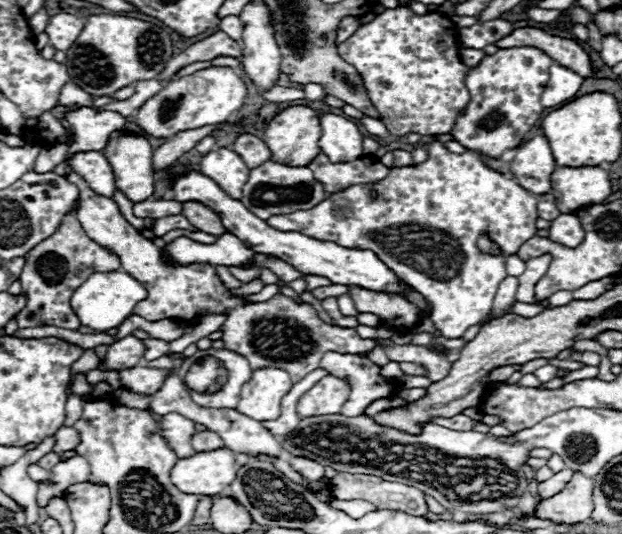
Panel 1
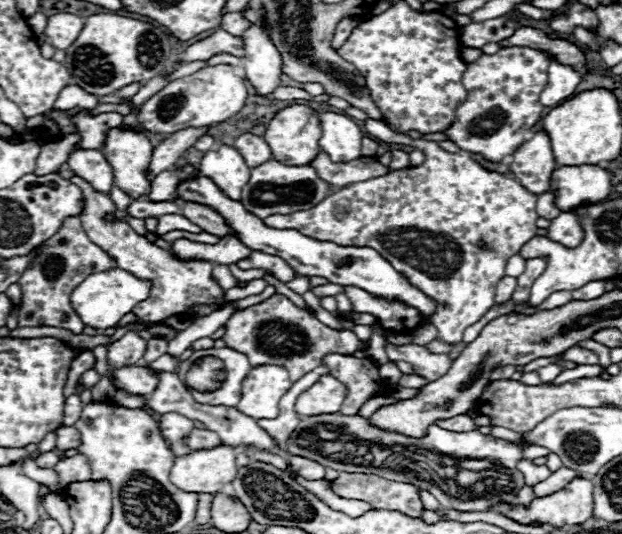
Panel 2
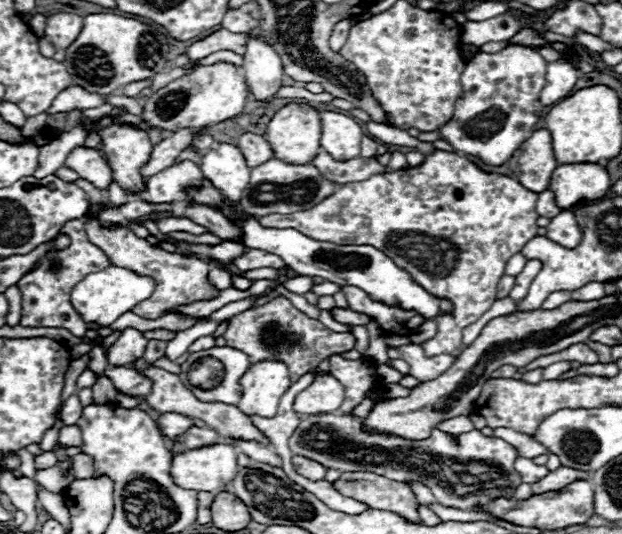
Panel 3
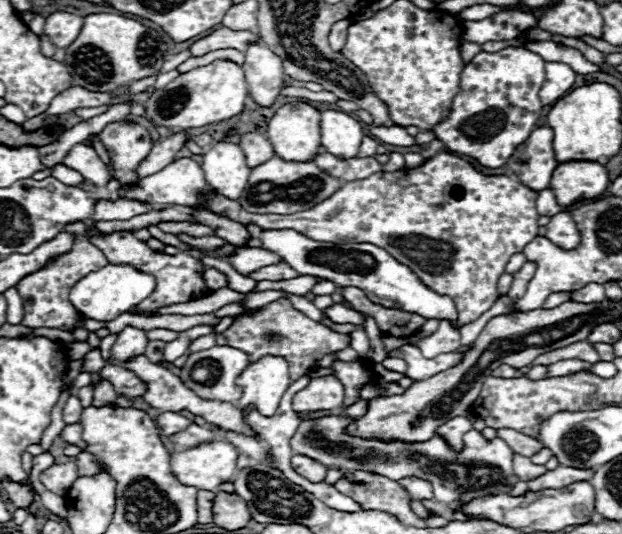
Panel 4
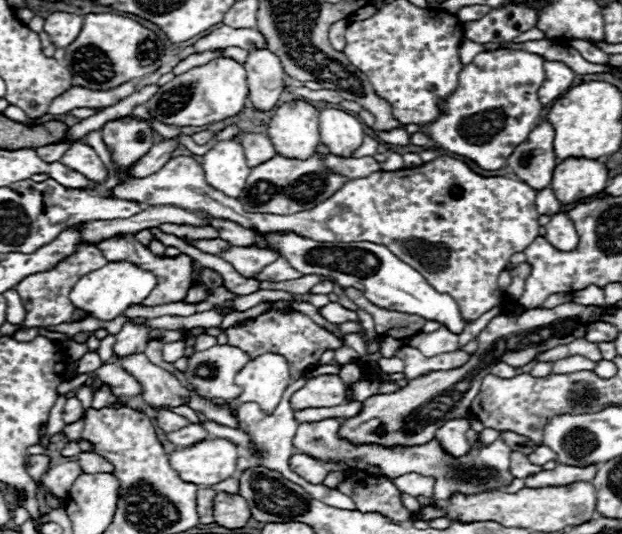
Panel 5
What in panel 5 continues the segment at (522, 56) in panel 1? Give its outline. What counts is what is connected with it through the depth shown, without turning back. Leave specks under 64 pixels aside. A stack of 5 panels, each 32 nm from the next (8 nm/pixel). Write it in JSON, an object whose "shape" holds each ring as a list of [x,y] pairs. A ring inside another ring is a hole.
{"shape":[[[494,50],[480,52],[470,64],[462,66],[458,74],[458,88],[446,100],[440,100],[442,114],[438,120],[422,126],[420,132],[428,134],[428,138],[446,152],[466,156],[482,170],[498,170],[506,164],[506,158],[512,150],[528,138],[542,116],[542,104],[538,100],[538,88],[544,82],[544,58],[524,50]]]}

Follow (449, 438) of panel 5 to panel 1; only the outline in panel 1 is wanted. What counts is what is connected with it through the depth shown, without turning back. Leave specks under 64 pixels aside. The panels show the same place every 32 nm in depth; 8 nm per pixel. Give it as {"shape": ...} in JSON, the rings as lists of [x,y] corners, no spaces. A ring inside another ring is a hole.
{"shape":[[[458,414],[452,418],[434,418],[432,422],[440,424],[440,426],[448,426],[448,430],[472,430],[474,428],[474,420],[464,414]]]}

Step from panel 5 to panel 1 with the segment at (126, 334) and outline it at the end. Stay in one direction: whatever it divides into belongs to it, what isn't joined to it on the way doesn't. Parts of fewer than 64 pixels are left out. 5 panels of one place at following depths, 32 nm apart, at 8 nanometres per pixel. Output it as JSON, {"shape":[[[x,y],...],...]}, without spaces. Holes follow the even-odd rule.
{"shape":[[[128,334],[122,340],[108,346],[108,354],[104,362],[110,370],[124,370],[136,366],[142,360],[142,354],[144,354],[144,342]]]}

